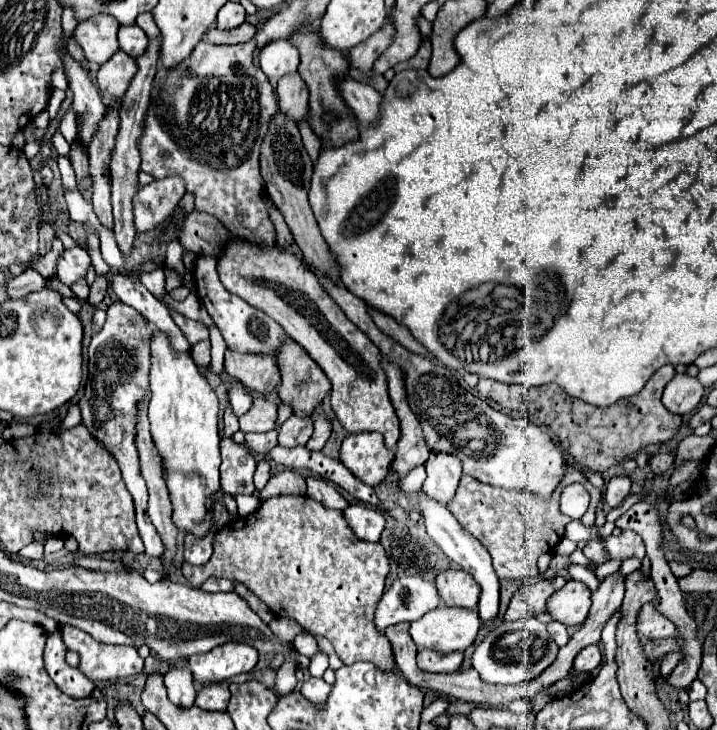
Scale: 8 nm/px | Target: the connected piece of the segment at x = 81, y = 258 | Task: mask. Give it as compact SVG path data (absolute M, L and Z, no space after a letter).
M76 243L74 247L64 249L64 253L58 257L54 279L71 286L86 275L88 267L90 267L90 255L82 243Z

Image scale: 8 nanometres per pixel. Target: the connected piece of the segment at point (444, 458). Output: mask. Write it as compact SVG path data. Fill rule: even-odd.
M430 453L430 459L424 463L428 477L423 484L423 491L432 499L440 499L440 503L448 505L452 499L458 481L462 477L460 459L452 453Z

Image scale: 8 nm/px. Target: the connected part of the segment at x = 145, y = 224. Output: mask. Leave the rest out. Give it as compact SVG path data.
M180 177L156 179L150 185L144 185L132 199L136 231L146 233L166 221L178 207L184 193L186 189Z

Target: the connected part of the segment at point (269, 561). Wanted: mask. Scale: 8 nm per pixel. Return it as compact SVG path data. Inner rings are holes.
M278 495L278 497L270 497L266 501L260 503L260 507L250 513L248 517L238 517L232 525L224 527L218 537L216 537L216 543L214 543L214 555L210 557L210 561L206 565L188 565L184 561L182 565L182 573L184 577L188 579L188 583L192 587L200 587L208 577L228 577L232 581L238 581L242 585L246 585L260 601L264 601L268 605L268 609L274 613L274 617L288 617L292 621L296 621L304 631L312 633L312 635L320 635L320 637L326 637L332 645L334 645L334 651L336 655L344 661L344 665L352 665L356 661L372 661L380 671L386 671L386 673L396 673L396 663L394 663L394 657L392 657L392 649L390 649L390 641L384 633L380 633L376 629L376 623L374 623L374 605L376 601L382 597L384 593L384 579L388 575L388 557L384 553L384 547L380 543L370 543L370 541L364 541L364 539L358 539L354 535L354 531L348 527L346 523L346 517L342 511L334 511L334 509L328 509L324 505L320 505L318 501L312 501L310 497L306 495Z

